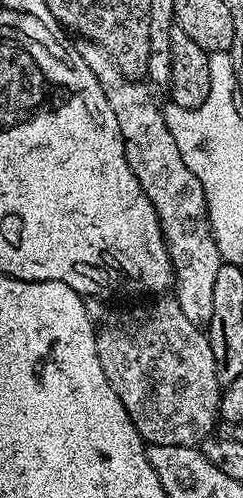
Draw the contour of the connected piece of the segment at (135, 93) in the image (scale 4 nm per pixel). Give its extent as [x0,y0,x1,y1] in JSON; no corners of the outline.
[74,39,225,327]

